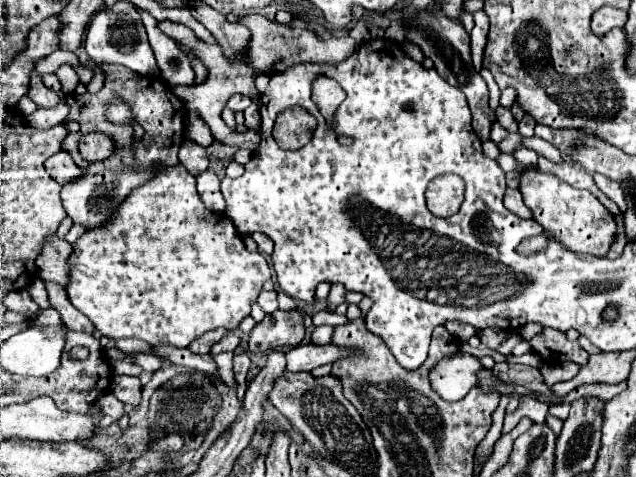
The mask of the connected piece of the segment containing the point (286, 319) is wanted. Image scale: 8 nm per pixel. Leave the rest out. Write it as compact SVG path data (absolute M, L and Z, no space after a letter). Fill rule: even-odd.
M277 311L265 315L249 335L249 351L297 347L305 337L301 311Z

